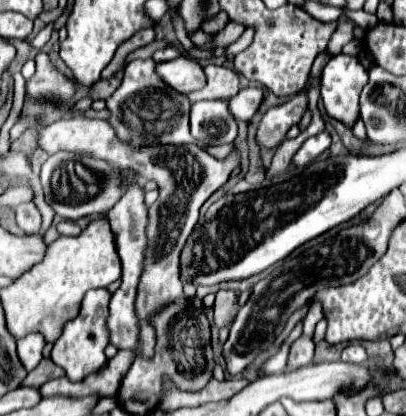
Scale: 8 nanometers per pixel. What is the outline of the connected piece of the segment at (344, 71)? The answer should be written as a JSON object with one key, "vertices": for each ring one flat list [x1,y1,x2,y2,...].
{"vertices":[[335,55,327,63,321,81,321,99,327,115,353,129,359,119,359,93,367,81,369,73,357,57]]}

